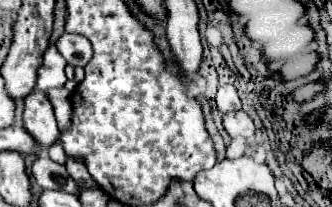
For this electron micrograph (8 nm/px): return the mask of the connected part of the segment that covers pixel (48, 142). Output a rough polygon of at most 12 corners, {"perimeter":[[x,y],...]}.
{"perimeter":[[46,92],[24,100],[24,128],[40,148],[60,132]]}

